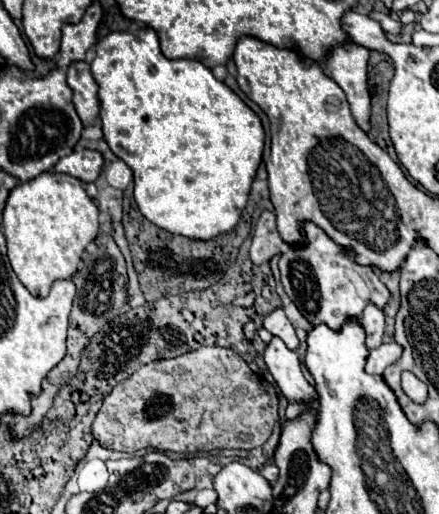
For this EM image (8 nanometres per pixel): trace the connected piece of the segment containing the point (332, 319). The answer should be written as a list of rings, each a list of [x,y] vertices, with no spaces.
[[[305,222],[305,242],[295,246],[295,252],[281,254],[279,270],[281,284],[287,296],[303,312],[311,324],[327,324],[333,330],[339,330],[341,324],[349,320],[359,320],[365,304],[373,302],[379,308],[385,308],[389,302],[389,290],[375,274],[373,266],[361,266],[355,260],[355,254],[335,244],[317,224]]]

